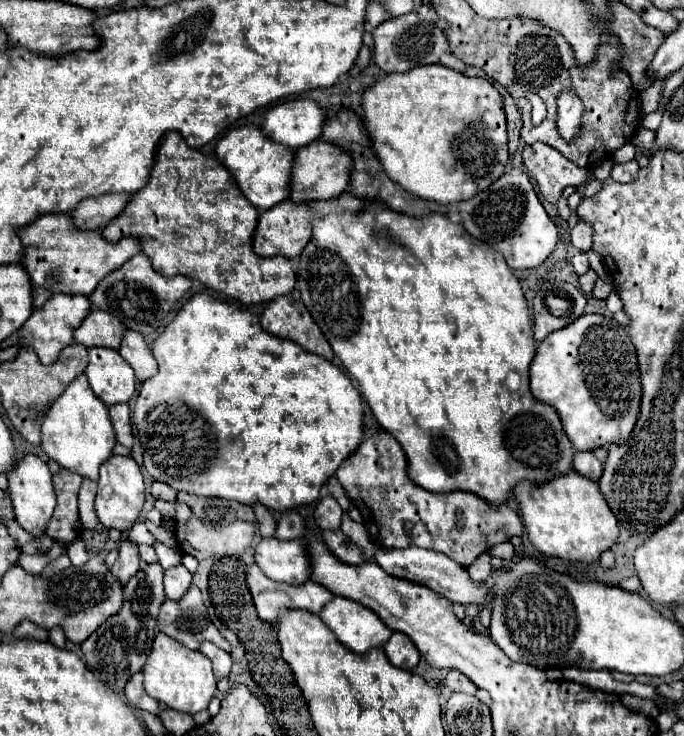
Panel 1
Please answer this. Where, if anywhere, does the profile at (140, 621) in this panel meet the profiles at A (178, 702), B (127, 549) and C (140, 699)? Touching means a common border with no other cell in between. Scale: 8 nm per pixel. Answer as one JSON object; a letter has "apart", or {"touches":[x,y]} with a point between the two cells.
{"A":{"touches":[148,653]},"B":{"touches":[131,576]},"C":{"touches":[128,680]}}

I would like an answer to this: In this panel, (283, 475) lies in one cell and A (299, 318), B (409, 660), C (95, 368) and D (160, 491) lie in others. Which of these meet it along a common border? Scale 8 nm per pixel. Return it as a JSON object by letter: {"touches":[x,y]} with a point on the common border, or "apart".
{"A":{"touches":[292,340]},"B":"apart","C":{"touches":[136,391]},"D":{"touches":[166,484]}}

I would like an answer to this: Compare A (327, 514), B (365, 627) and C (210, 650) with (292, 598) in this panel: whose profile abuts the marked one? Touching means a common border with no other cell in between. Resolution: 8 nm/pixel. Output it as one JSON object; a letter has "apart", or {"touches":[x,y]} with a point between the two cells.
{"A":"apart","B":{"touches":[325,604]},"C":"apart"}

